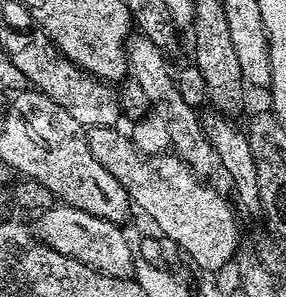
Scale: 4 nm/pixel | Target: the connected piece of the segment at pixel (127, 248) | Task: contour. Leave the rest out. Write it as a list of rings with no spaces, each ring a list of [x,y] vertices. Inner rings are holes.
[[[66,205],[51,207],[44,215],[38,216],[37,223],[39,238],[57,253],[73,261],[81,261],[81,265],[89,265],[94,271],[100,271],[109,277],[132,278],[137,267],[137,255],[133,243],[127,240],[120,224],[110,223],[101,217],[93,217],[93,213],[85,213]]]

